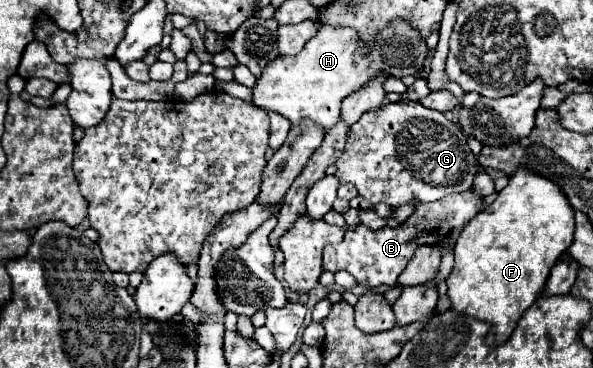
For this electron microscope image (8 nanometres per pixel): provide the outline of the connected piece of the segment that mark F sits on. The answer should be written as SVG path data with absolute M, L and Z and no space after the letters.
M518 168L510 176L508 186L500 190L498 198L484 212L472 218L456 240L454 268L446 278L452 310L488 322L490 332L484 338L486 344L490 346L504 344L514 332L520 316L534 304L534 300L542 292L550 268L556 264L560 254L568 250L572 238L574 238L574 210L570 208L564 192L552 180L538 176L526 168Z

